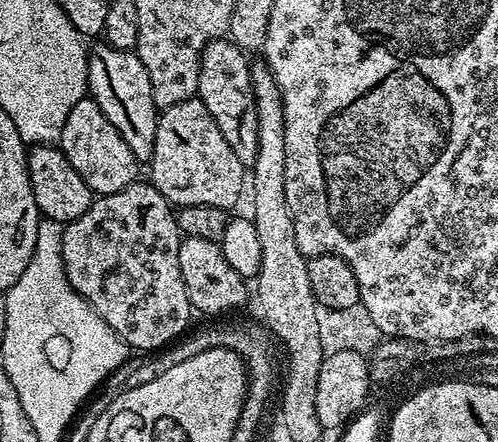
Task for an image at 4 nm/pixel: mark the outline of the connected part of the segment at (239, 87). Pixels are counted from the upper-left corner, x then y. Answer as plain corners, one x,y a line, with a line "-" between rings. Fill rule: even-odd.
212,40
201,52
196,94
196,99
201,100
203,106
207,106
207,114
215,118
215,126
219,126
227,146
235,150
235,158
239,158
239,162
246,166
253,165
255,154
259,150
259,118
255,114
249,65
246,53
239,46
235,46
232,40

